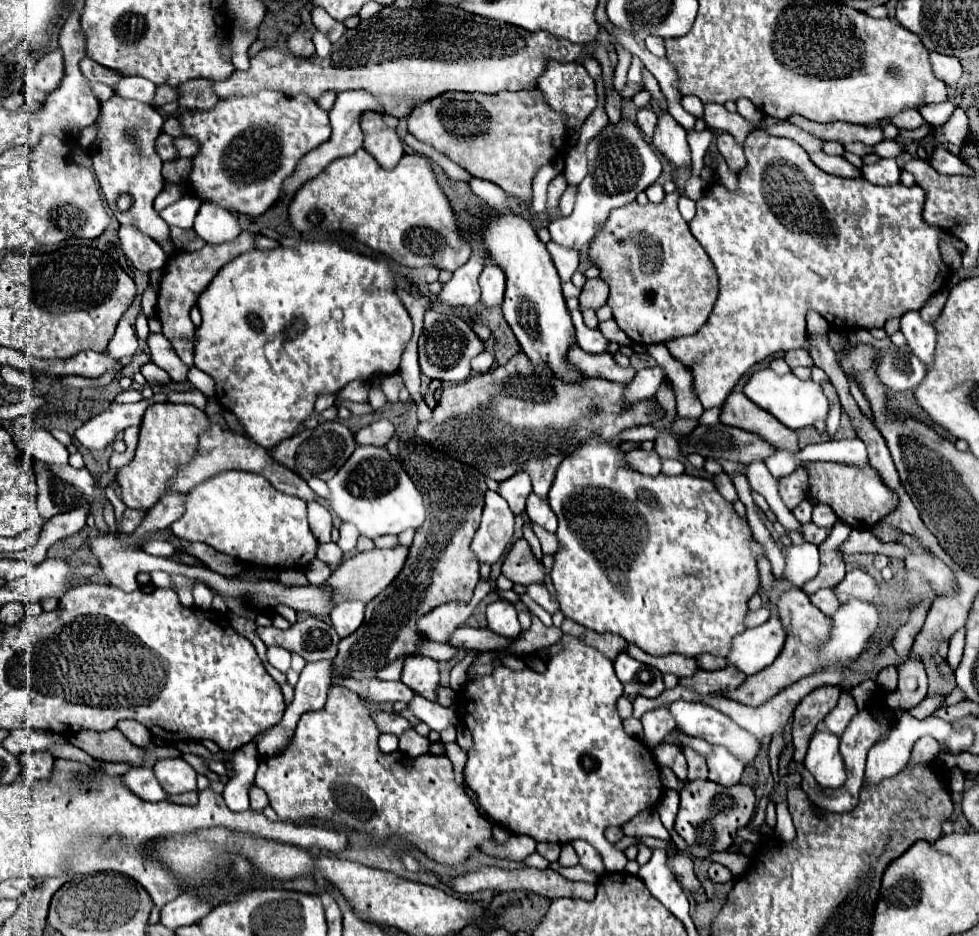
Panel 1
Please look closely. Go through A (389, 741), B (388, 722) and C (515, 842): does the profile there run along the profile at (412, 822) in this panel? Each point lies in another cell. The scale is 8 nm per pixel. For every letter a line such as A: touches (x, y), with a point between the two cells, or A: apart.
A: touches (381, 749)
B: touches (374, 722)
C: touches (482, 842)

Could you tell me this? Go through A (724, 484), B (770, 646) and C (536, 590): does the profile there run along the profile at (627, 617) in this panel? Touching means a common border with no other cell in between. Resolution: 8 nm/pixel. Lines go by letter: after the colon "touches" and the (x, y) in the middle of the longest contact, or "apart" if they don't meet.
A: touches (720, 493)
B: touches (732, 640)
C: touches (557, 602)

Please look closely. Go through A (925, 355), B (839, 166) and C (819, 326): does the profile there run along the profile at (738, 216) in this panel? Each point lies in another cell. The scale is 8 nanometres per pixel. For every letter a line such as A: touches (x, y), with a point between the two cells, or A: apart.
A: touches (908, 311)
B: touches (830, 173)
C: touches (820, 315)

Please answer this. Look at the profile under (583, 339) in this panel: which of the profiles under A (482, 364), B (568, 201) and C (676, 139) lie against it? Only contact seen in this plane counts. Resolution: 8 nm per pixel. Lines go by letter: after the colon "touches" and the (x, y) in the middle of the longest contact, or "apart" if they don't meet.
A: apart
B: apart
C: apart

